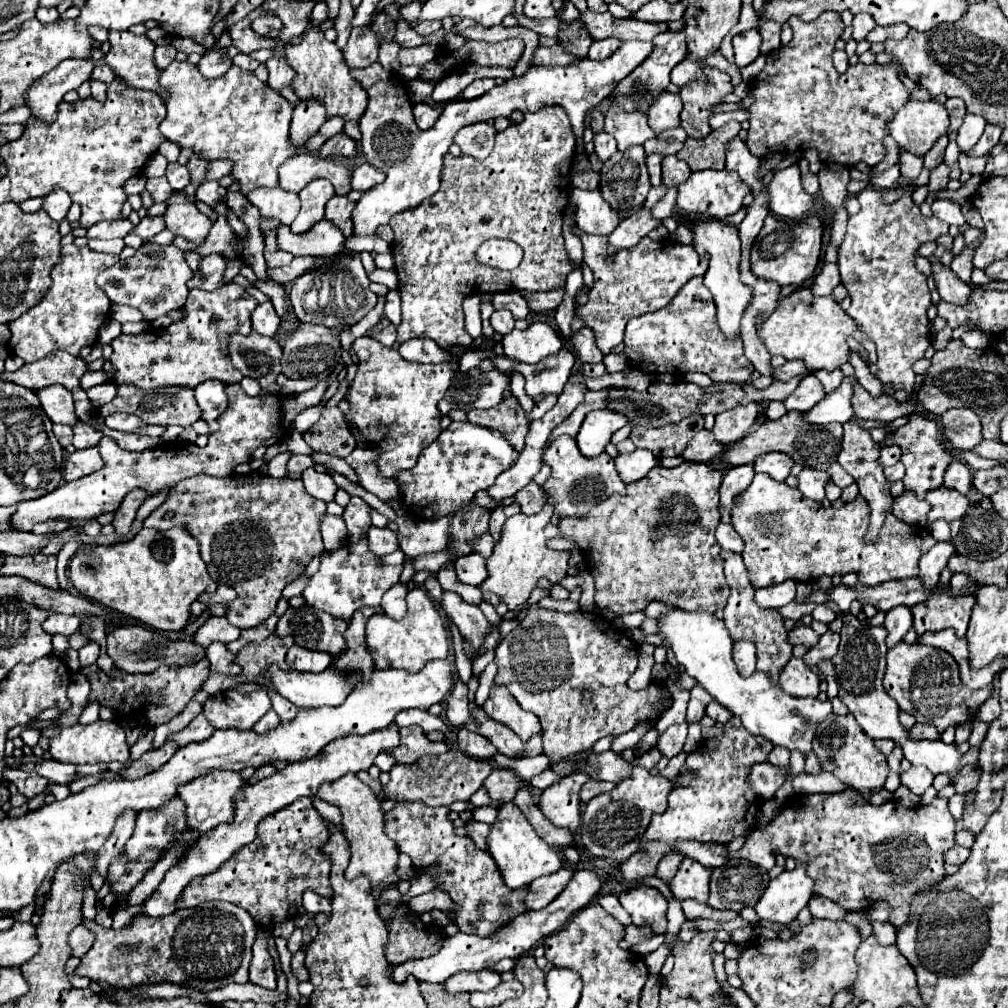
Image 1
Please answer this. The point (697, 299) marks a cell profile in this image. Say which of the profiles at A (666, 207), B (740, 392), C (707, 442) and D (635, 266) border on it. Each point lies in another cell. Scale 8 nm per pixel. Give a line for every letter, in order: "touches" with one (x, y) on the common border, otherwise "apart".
A: apart
B: touches (729, 382)
C: apart
D: touches (661, 307)

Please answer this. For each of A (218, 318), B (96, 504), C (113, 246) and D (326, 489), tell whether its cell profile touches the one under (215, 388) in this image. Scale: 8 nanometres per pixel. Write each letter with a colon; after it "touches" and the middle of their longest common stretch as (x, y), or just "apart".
A: touches (211, 379)
B: touches (227, 402)
C: apart
D: apart

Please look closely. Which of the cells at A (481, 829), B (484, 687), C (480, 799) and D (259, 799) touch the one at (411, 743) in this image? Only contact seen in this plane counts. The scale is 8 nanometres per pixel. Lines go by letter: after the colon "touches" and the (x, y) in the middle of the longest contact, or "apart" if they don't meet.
A: apart
B: apart
C: apart
D: touches (399, 740)

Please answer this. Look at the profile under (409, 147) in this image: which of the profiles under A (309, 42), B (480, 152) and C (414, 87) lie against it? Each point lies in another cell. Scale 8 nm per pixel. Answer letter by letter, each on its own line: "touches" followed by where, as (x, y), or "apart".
A: touches (364, 91)
B: touches (467, 125)
C: touches (408, 95)

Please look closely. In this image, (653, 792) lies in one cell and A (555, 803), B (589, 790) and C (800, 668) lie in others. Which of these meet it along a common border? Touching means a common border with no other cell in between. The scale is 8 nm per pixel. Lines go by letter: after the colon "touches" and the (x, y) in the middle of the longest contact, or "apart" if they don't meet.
A: touches (580, 818)
B: touches (601, 793)
C: apart

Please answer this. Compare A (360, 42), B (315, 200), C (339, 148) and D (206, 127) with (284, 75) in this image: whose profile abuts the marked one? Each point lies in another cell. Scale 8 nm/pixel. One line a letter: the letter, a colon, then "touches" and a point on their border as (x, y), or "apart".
A: apart
B: apart
C: apart
D: touches (271, 87)

